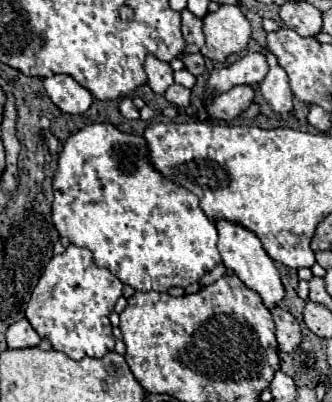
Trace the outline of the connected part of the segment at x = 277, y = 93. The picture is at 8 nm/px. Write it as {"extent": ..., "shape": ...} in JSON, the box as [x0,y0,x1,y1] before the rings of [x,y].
{"extent":[260,50,292,118],"shape":[[[266,50],[266,58],[268,58],[268,64],[270,64],[270,72],[260,82],[260,90],[262,90],[266,104],[274,112],[278,112],[280,116],[286,118],[286,116],[292,114],[292,90],[290,90],[290,84],[288,84],[288,76],[278,66],[278,62],[276,62],[276,58],[270,50]]]}

